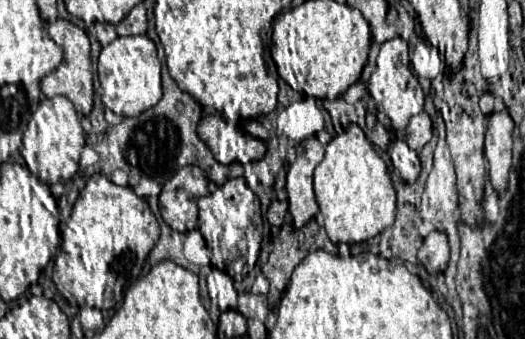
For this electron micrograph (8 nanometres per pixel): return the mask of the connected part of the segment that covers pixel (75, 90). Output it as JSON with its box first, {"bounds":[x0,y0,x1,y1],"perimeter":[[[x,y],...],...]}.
{"bounds":[41,22,94,116],"perimeter":[[[63,22],[63,52],[65,52],[65,60],[69,64],[61,64],[55,72],[47,74],[41,80],[41,90],[43,90],[43,94],[47,98],[67,96],[73,102],[73,106],[75,106],[75,110],[79,114],[89,116],[94,100],[93,73],[90,58],[91,46],[87,34],[81,28],[77,28],[75,24],[71,24],[71,22]]]}

